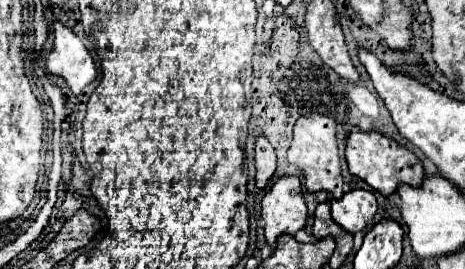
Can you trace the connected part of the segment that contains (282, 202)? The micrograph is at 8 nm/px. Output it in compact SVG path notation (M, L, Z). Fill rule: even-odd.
M280 177L270 191L262 199L262 221L264 221L264 237L270 247L274 247L276 237L282 233L296 235L306 225L306 203L302 197L302 185L298 177Z

